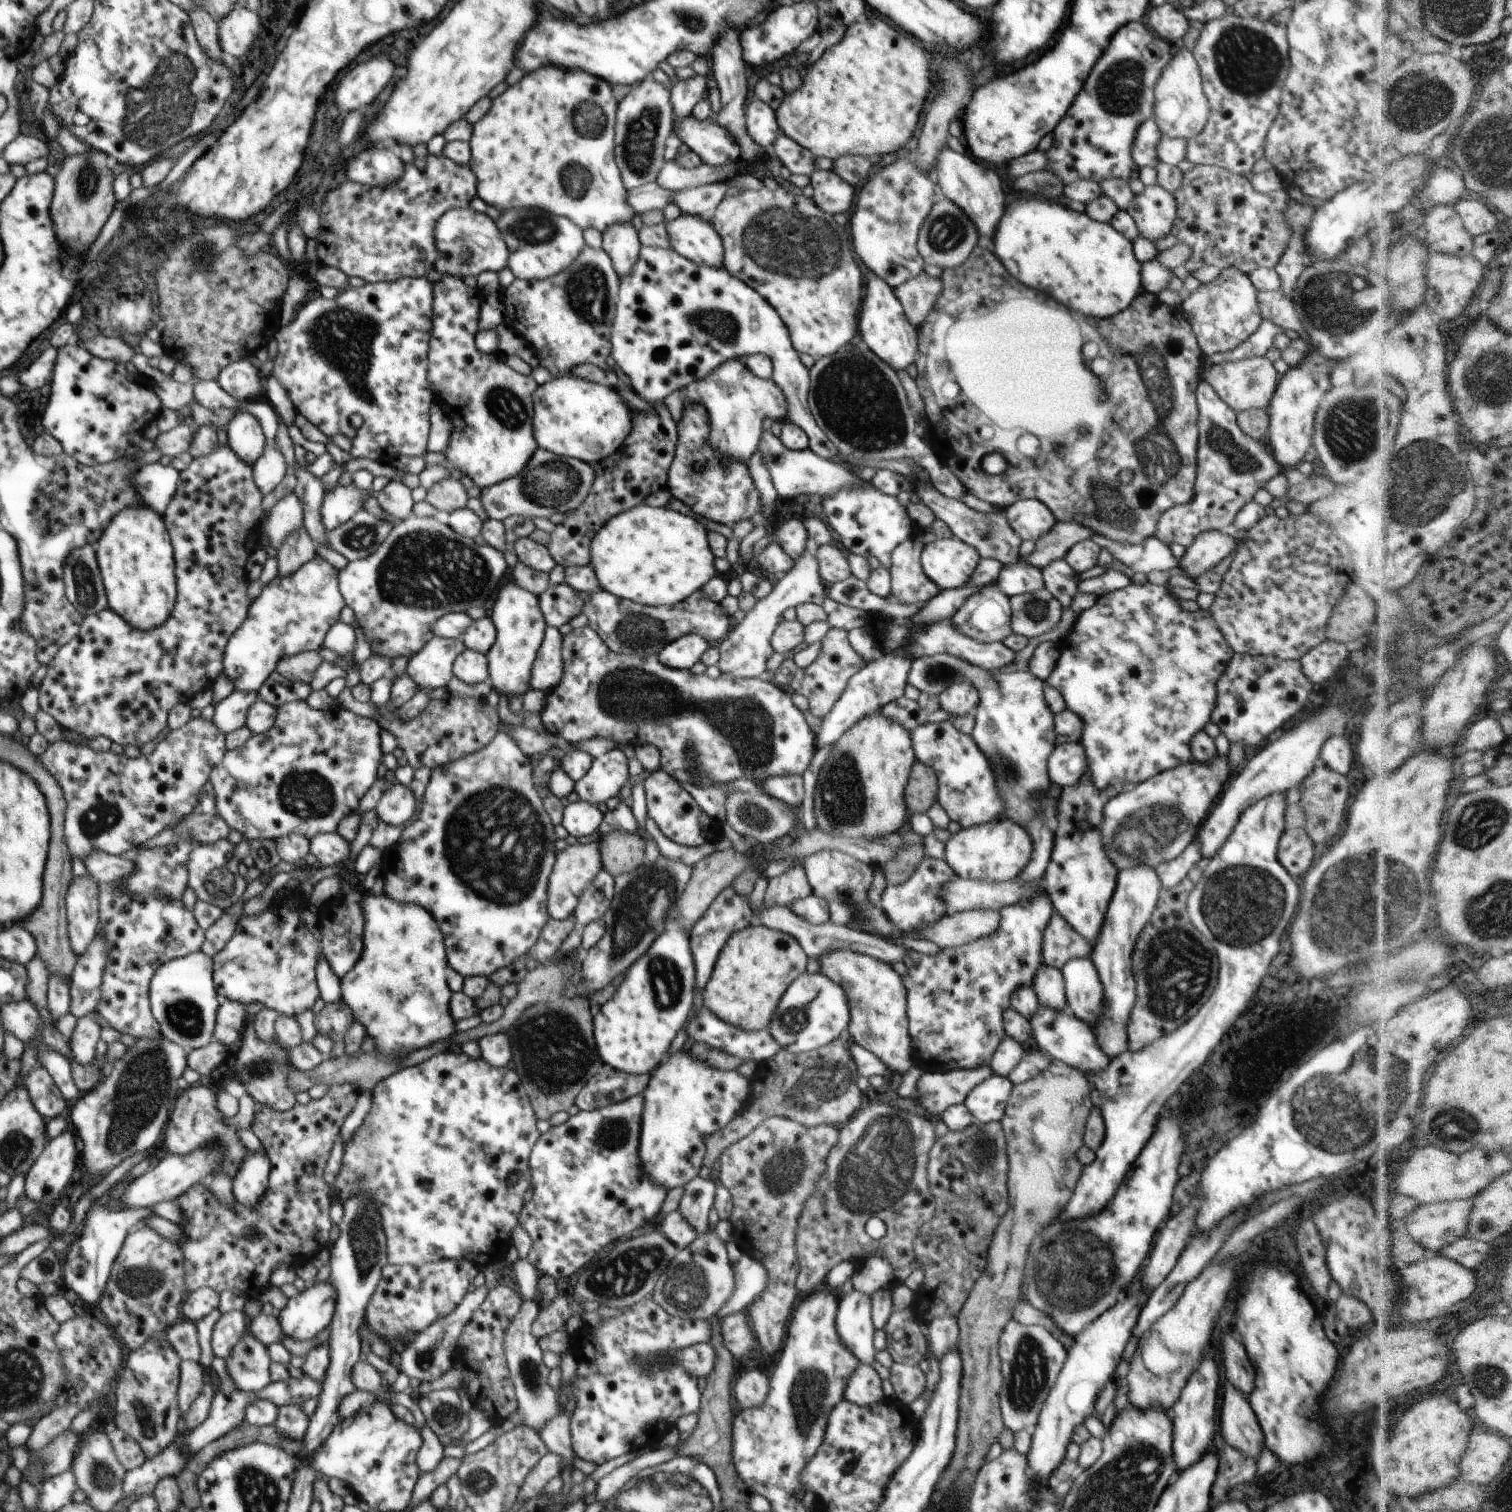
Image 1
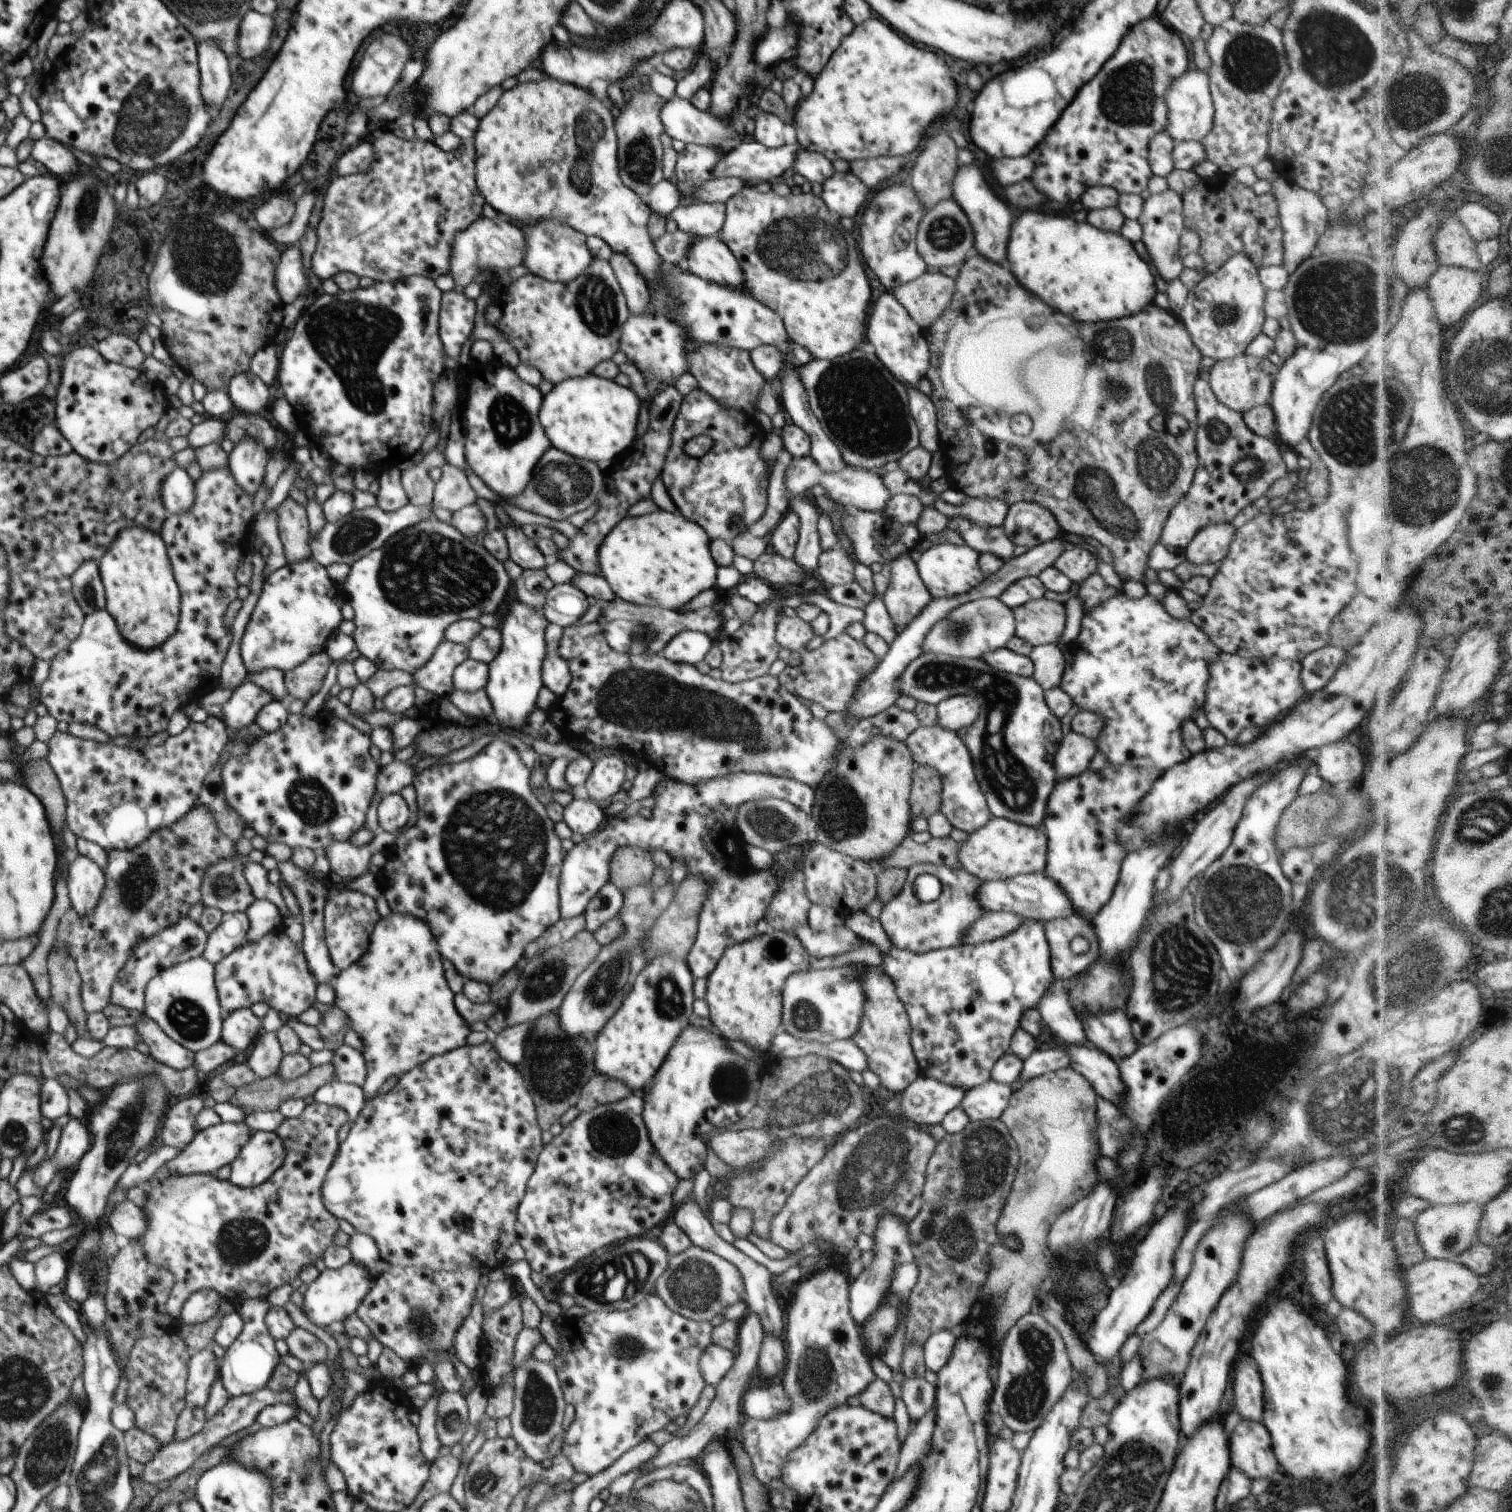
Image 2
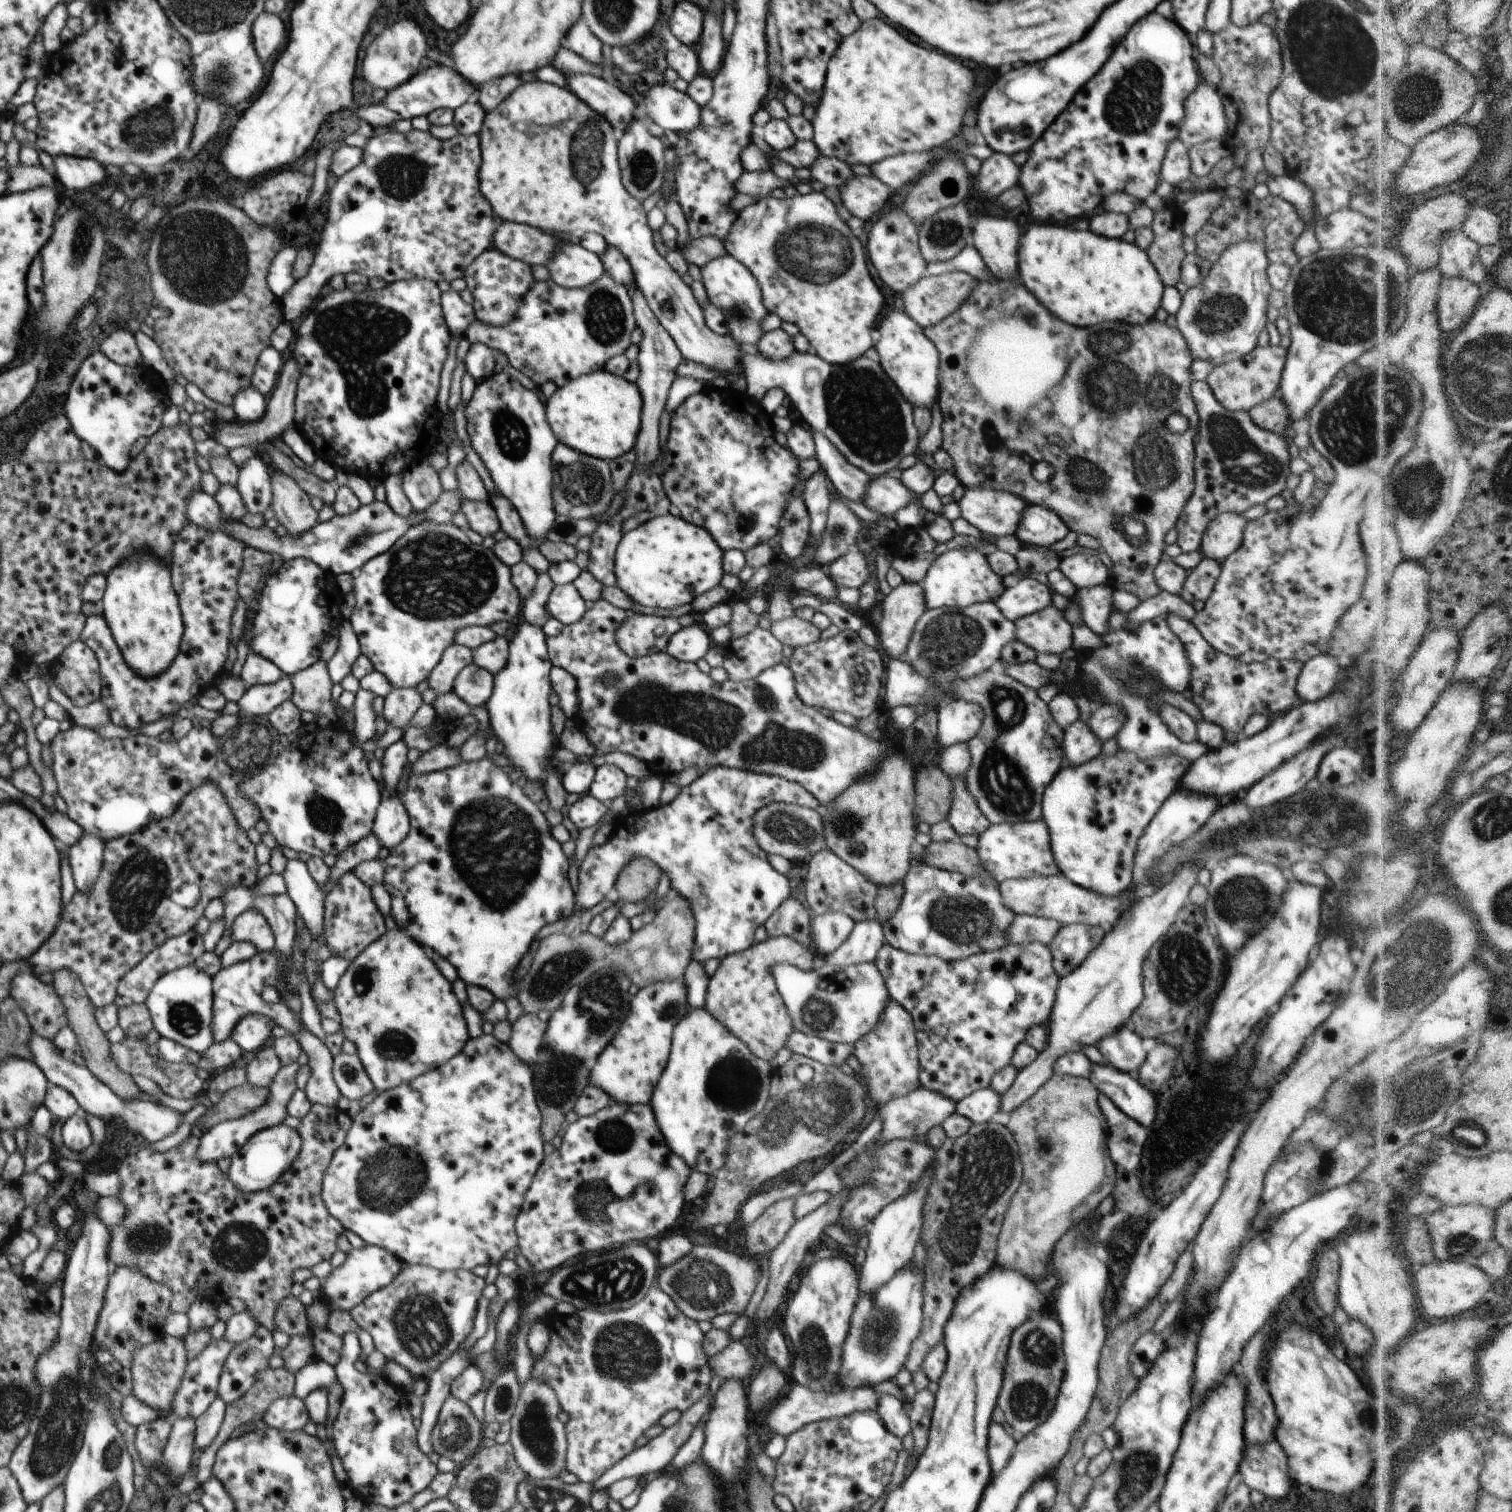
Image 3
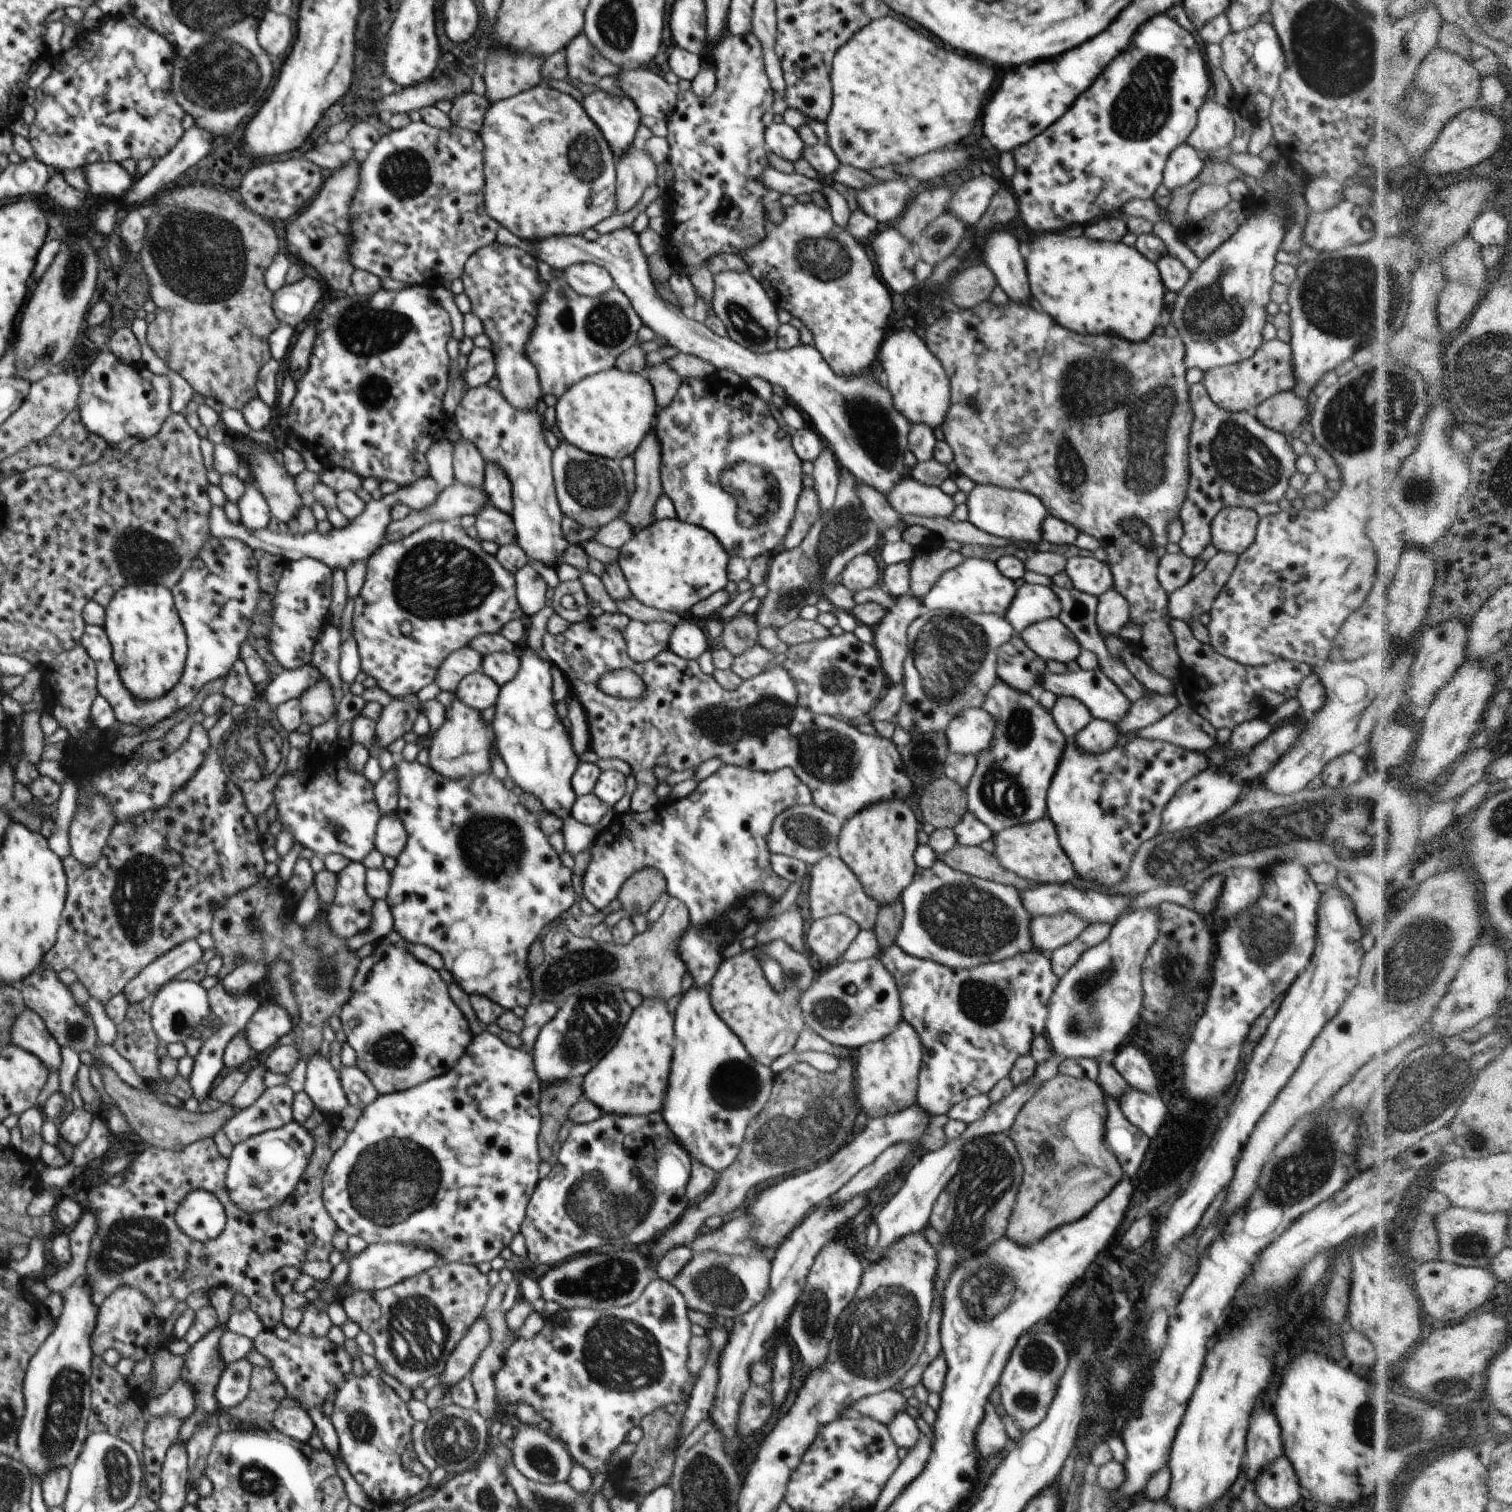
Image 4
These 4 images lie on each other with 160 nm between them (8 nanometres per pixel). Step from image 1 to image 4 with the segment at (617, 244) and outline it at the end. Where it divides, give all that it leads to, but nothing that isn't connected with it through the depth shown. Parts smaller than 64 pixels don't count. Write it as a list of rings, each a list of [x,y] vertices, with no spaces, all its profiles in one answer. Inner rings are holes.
[[[653,428],[633,452],[632,458],[635,462],[635,487],[620,518],[636,533],[655,520],[655,504],[663,494],[659,471],[661,446]]]

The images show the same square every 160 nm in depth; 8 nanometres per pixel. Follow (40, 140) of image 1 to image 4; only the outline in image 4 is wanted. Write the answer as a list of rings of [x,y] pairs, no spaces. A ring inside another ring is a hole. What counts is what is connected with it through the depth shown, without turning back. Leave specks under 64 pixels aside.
[[[97,162],[84,168],[90,191],[95,196],[110,196],[119,200],[134,184],[133,178],[120,163]]]

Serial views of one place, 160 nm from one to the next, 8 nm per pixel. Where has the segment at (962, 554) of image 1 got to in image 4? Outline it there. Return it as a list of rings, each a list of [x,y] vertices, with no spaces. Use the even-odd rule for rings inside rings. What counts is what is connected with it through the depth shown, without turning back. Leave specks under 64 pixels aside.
[[[965,558],[956,568],[944,571],[930,592],[922,598],[922,605],[928,610],[952,610],[956,613],[984,613],[1004,617],[1010,608],[1015,594],[1016,584],[1006,578],[994,561],[977,558]]]

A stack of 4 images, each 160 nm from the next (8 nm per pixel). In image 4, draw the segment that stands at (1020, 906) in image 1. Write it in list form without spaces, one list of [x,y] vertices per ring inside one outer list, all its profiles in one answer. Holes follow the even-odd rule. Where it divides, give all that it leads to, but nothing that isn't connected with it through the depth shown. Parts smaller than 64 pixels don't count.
[[[897,944],[880,952],[879,958],[898,985],[903,1020],[911,1024],[921,1038],[924,1051],[916,1104],[932,1117],[946,1115],[951,1107],[967,1098],[988,1095],[997,1082],[1009,1076],[1016,1060],[1031,1052],[1033,1038],[1044,1035],[1047,1006],[1059,981],[1047,952],[1020,953],[971,969],[951,969],[934,961],[910,956]]]

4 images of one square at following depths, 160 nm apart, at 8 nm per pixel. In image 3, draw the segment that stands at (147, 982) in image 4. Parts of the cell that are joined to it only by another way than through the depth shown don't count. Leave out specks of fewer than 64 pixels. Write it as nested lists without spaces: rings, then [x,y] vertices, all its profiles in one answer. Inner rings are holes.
[[[194,929],[183,935],[165,940],[158,950],[150,952],[143,961],[140,961],[139,964],[119,982],[118,997],[115,1000],[116,1004],[118,1004],[118,1007],[127,1007],[133,1003],[144,1003],[152,987],[160,977],[176,969],[192,965],[193,962],[196,962],[205,952],[203,937]]]

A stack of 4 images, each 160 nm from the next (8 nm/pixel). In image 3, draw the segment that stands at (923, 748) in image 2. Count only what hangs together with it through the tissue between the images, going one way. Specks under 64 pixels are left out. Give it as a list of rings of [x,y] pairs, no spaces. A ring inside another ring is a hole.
[[[964,779],[953,780],[953,799],[947,821],[952,825],[959,837],[974,834],[977,837],[991,824],[982,814],[976,801],[969,793]]]

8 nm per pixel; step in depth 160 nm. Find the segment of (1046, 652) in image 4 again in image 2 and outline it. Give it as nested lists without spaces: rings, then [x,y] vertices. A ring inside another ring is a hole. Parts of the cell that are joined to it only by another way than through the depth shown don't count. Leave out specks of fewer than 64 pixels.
[[[1044,597],[1016,606],[1013,616],[1015,635],[1033,647],[1058,643],[1067,621],[1065,606]]]

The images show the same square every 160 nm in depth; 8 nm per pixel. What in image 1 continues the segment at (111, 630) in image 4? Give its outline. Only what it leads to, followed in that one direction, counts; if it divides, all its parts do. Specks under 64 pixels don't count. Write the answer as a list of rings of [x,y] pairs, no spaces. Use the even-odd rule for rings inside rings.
[[[146,504],[120,511],[95,544],[108,608],[141,631],[161,627],[176,604],[177,584],[173,546],[163,516]]]

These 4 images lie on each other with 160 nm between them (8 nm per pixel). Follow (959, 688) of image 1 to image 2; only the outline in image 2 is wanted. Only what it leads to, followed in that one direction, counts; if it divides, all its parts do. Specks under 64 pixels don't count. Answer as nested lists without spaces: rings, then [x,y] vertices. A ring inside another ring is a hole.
[[[970,695],[948,697],[935,707],[937,724],[955,733],[960,728],[972,726],[979,715],[978,701]]]

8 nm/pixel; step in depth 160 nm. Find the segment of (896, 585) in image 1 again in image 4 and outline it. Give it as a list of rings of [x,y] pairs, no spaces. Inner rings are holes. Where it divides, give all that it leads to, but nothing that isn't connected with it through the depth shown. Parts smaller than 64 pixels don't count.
[[[911,593],[897,597],[896,604],[891,609],[887,608],[885,617],[880,621],[880,624],[876,625],[873,645],[879,652],[881,667],[888,682],[887,686],[897,685],[903,680],[903,664],[908,656],[907,628],[912,624],[912,621],[920,616],[921,606],[922,601]]]

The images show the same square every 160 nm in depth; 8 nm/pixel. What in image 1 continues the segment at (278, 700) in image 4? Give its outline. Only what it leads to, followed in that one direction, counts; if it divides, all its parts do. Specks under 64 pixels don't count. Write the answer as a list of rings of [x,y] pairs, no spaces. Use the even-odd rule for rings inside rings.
[[[236,689],[215,706],[214,724],[225,735],[245,726],[249,708],[258,700],[259,691],[246,693]]]

